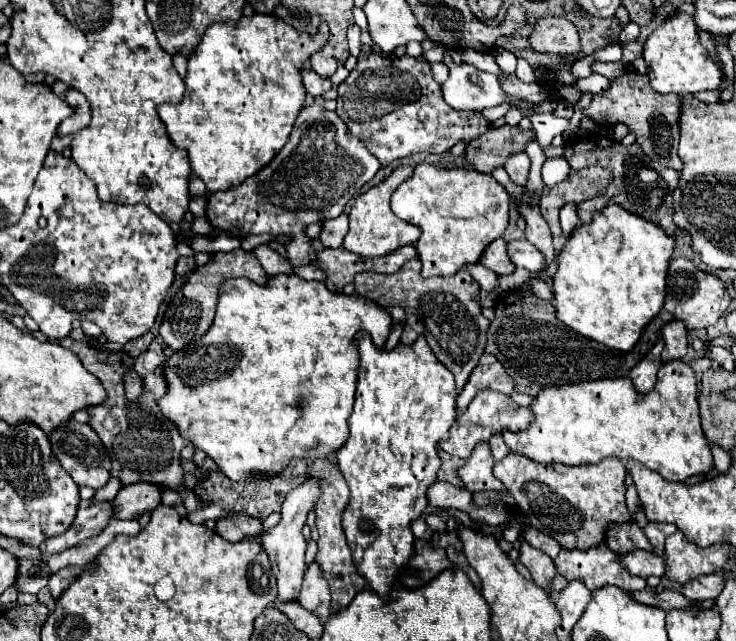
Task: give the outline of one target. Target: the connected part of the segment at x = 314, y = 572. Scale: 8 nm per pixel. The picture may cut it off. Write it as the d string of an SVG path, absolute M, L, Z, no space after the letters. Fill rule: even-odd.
M309 564L305 570L305 578L303 578L303 588L301 594L297 598L303 608L311 610L313 614L319 616L319 620L325 624L325 620L331 616L331 596L329 596L329 584L321 574L321 566L319 564Z

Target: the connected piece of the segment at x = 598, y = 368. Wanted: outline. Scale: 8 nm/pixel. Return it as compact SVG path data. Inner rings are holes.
M525 290L527 296L503 296L501 300L501 314L503 318L513 320L493 320L487 330L487 348L485 352L493 354L507 370L509 376L515 380L515 392L537 396L541 388L583 382L583 380L599 380L599 378L619 378L629 376L629 370L645 358L649 348L661 338L661 324L673 320L669 312L661 310L643 330L639 342L631 352L621 352L607 348L595 340L589 340L569 326L565 326L555 316L555 308L549 300L541 300L533 292ZM529 318L529 320L519 320Z

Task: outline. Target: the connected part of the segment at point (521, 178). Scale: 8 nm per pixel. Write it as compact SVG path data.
M527 152L511 154L511 156L505 160L505 164L503 164L503 168L505 168L507 174L509 174L509 178L511 178L515 184L519 184L519 186L525 186L527 174L529 174L529 166L531 166L531 160L529 160Z

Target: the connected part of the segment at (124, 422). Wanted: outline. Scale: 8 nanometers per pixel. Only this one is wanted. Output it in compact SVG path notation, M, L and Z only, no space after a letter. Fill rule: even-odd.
M71 336L61 340L65 348L75 352L83 366L101 380L107 400L103 404L95 404L93 408L89 406L89 426L97 432L105 448L109 450L111 456L111 476L121 478L123 484L135 484L135 482L149 482L149 484L163 484L169 490L175 490L187 508L187 512L197 512L205 508L207 504L189 488L183 484L183 466L181 466L181 448L189 446L185 438L177 432L177 428L161 414L157 408L157 400L165 394L165 380L161 380L161 364L165 364L165 354L163 354L163 342L157 336L147 352L139 354L137 358L131 358L127 352L109 352L109 350L99 350L93 346L87 346L85 342L77 342ZM133 368L137 376L143 380L143 392L141 396L131 402L125 396L125 374L127 370Z

